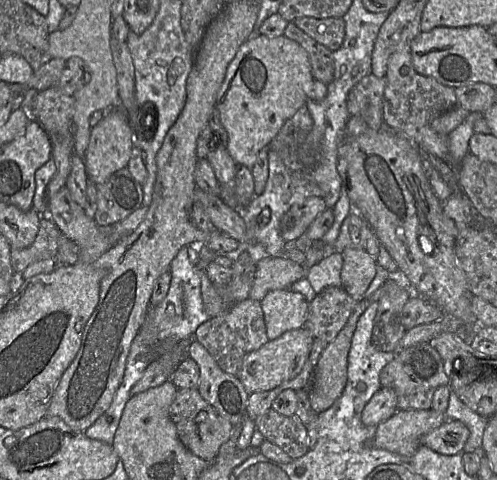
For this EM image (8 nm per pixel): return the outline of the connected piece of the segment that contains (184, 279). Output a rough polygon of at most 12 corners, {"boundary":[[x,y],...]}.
{"boundary":[[188,247],[170,265],[170,288],[133,340],[110,407],[84,432],[112,445],[148,365],[211,317],[202,269]]}

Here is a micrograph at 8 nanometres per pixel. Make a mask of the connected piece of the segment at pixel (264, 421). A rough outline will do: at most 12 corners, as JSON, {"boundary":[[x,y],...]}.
{"boundary":[[271,408],[255,424],[293,460],[308,452],[307,429],[295,414]]}

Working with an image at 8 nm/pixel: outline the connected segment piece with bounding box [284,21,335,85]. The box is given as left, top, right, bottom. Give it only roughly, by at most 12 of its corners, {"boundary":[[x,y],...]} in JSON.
{"boundary":[[294,21],[284,35],[307,51],[314,78],[326,85],[335,71],[333,51]]}

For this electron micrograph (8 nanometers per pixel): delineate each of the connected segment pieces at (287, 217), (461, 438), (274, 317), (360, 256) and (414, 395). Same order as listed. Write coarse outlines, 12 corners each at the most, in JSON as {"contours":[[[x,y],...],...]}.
{"contours":[[[318,196],[292,205],[281,237],[294,243],[326,209]],[[448,420],[426,433],[421,445],[444,455],[462,455],[469,435]],[[292,289],[261,301],[269,340],[304,327],[309,303]],[[364,249],[342,253],[342,288],[360,300],[376,275]],[[430,343],[396,353],[381,370],[398,410],[431,409],[449,385]]]}

